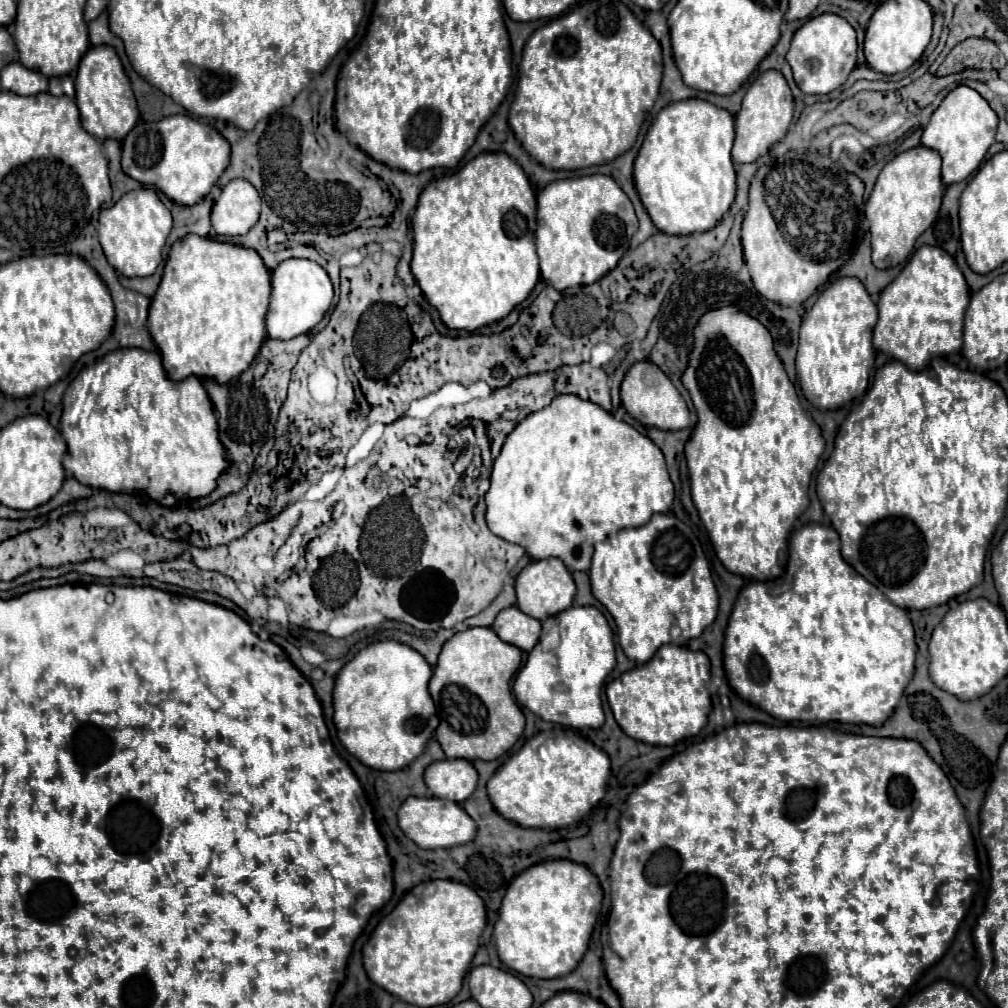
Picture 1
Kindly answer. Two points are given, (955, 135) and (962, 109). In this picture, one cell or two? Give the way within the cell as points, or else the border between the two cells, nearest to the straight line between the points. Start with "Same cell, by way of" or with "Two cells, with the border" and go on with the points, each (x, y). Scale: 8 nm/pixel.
Same cell, by way of (959, 122)

